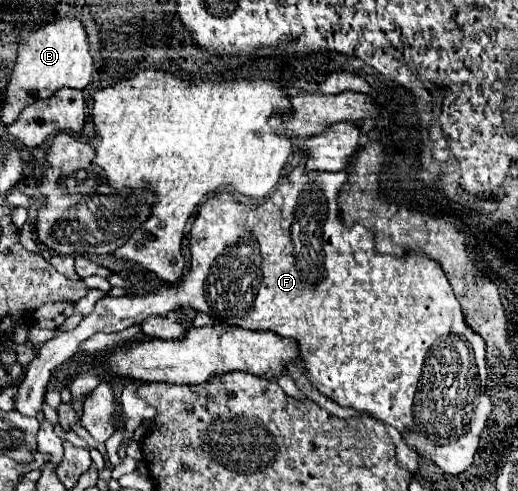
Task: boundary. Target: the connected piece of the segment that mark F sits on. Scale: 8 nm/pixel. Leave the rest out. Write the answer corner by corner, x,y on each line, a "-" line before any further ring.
300,163
284,181
284,187
276,187
276,191
260,205
252,205
246,207
242,203
234,201
234,195
224,191
224,193
216,193
212,195
198,211
196,221
192,225
190,231
190,273
186,277
182,277
176,285
170,287
170,291
164,291
164,295
144,295
144,297
104,297
96,303
94,311
90,315
86,315
82,319
82,323
66,333
58,333
54,339
46,341
40,349
38,355
30,361
28,371
24,381
18,387
18,395
16,395
16,411
20,411
22,415
38,415
42,411
42,403
44,403
44,393
46,393
46,385
48,385
48,377
52,373
52,369
60,363
64,363
66,359
70,359
74,353
78,353
80,343
84,343
90,335
94,333
118,333
124,331
140,321
144,321
144,317
150,315
162,315
166,317
170,311
188,307
194,311
202,311
206,313
210,319
218,319
226,325
238,325
244,329
252,329
252,331
272,331
278,333
282,337
292,337
298,341
298,349
300,349
300,361
304,365
306,377
308,381
328,399
332,399
334,403
342,405
342,407
350,407
356,409
360,413
368,413
374,419
380,419
384,425
390,425
394,429
400,431
400,435
406,439
408,447
414,449
418,455
422,455
424,459
430,459
432,463
436,463
444,473
450,475
458,475
462,471
466,471
472,465
474,453
478,449
478,441
480,435
490,419
492,413
492,401
486,393
486,381
488,381
488,363
486,363
486,345
482,341
482,337
478,337
478,333
474,333
466,323
464,317
460,313
460,303
456,301
456,295
452,293
452,287
442,271
442,267
432,261
430,257
422,255
422,253
412,253
408,251
406,257
394,259
392,255
382,255
374,251
374,235
372,231
364,229
362,225
354,225
352,229
346,229
338,217
338,207
336,207
336,199
338,199
338,189
348,181
348,173
340,171
340,173
304,173
304,163

